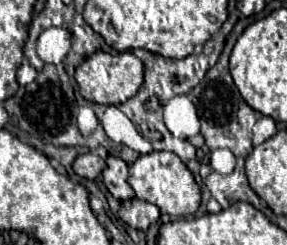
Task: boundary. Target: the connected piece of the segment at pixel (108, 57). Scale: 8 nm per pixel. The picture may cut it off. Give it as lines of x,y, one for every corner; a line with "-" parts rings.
94,52
94,56
88,56
84,64
76,68
76,82
80,86
80,94
88,102
104,104
104,106
118,106
130,100
142,86
142,62
132,52
120,52
120,54
106,54
106,52

